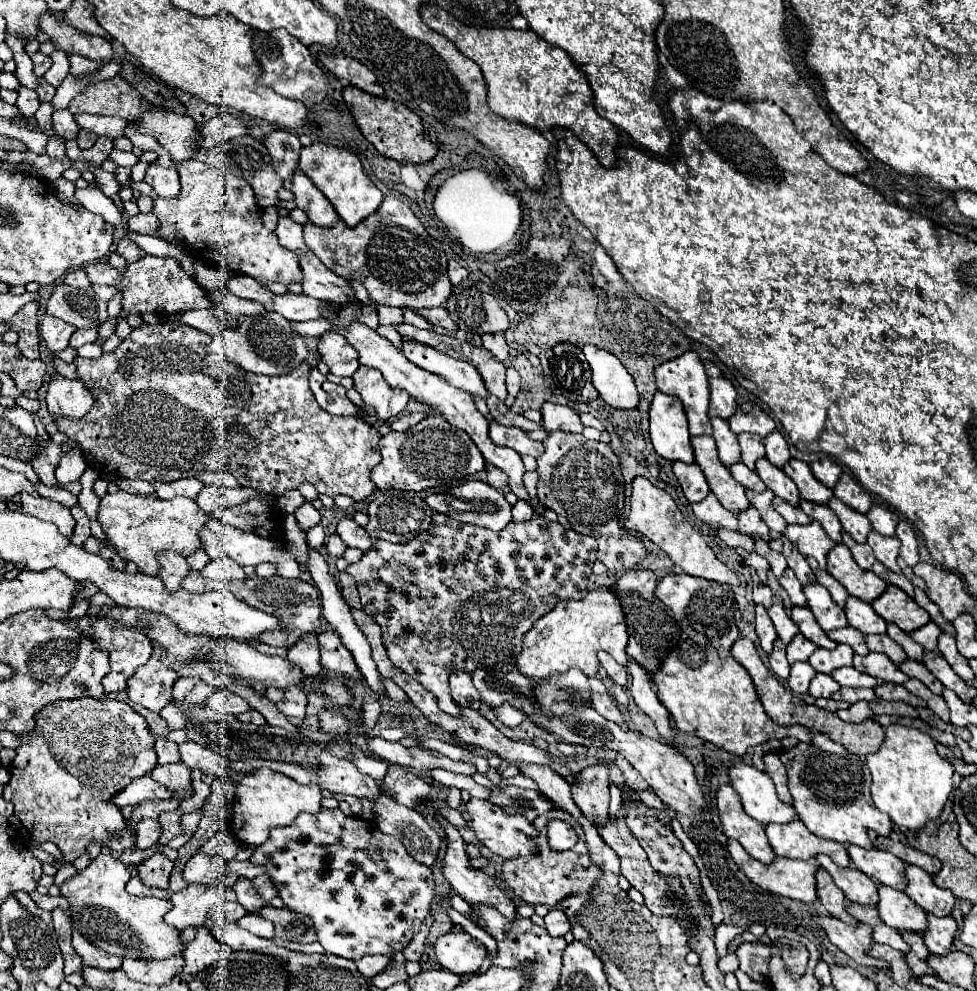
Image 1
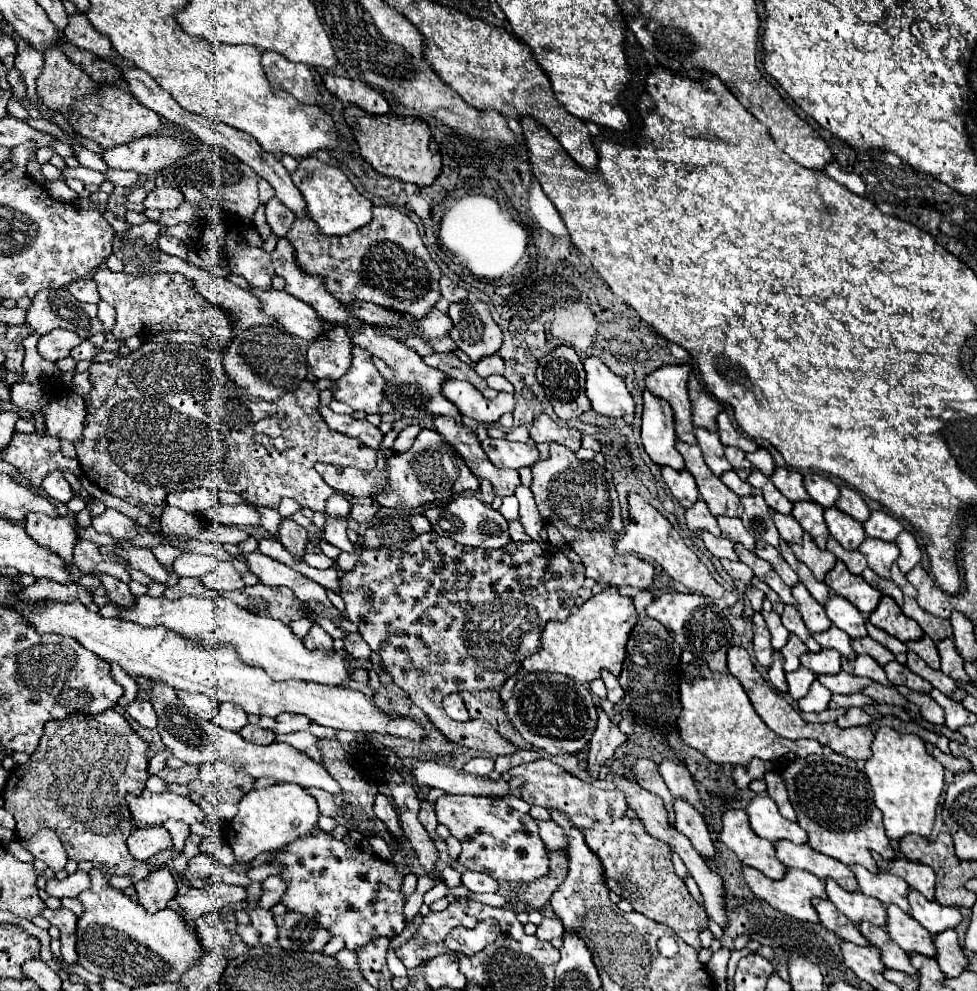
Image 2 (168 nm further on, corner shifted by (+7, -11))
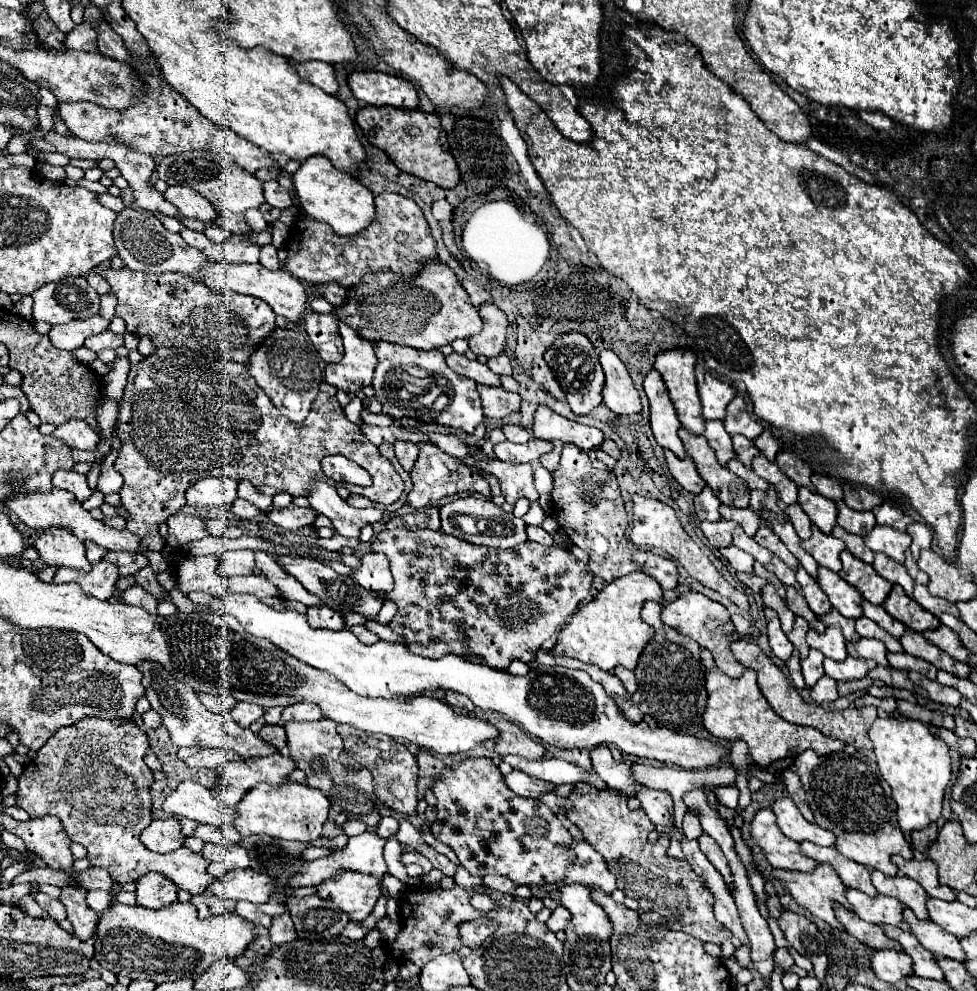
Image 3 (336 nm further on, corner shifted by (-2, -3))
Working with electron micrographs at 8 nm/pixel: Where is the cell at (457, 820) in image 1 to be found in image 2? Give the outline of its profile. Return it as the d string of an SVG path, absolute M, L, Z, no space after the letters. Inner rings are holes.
M427 800L422 801L418 818L429 833L434 832L439 824L435 814L434 804Z

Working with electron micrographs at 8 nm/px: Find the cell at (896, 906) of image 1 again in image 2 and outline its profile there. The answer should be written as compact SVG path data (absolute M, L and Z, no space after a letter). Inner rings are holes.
M887 906L887 932L891 940L905 952L917 952L923 956L935 956L935 946L931 946L933 936L899 906Z

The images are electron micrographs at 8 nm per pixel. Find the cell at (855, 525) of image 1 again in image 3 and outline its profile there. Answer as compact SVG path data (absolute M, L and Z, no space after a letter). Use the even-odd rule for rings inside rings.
M842 500L836 502L836 506L838 506L838 524L844 530L858 534L858 536L866 536L876 526L872 512L856 512L856 510L848 508Z

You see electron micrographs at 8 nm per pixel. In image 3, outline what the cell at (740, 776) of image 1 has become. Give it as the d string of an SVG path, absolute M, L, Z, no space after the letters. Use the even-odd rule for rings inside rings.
M790 798L776 800L772 804L772 812L778 818L780 830L794 842L810 840L820 846L834 846L836 836L832 836L830 830L824 830L818 824L810 824L808 820L804 820L804 816L800 814L800 810L796 808L796 804Z

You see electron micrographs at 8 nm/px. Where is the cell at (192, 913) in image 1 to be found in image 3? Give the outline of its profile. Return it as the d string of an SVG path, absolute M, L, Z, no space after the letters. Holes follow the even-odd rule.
M246 868L246 870L232 870L224 874L222 878L214 880L210 888L216 896L232 902L248 900L254 904L264 904L268 902L276 884L278 884L276 878L262 874L254 868Z

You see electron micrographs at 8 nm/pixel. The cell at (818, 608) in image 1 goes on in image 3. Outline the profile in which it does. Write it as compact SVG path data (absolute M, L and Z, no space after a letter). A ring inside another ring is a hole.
M800 566L796 570L796 580L802 586L802 594L804 594L806 602L808 602L808 606L810 606L810 610L816 616L820 616L820 614L824 614L824 612L828 612L832 608L832 604L828 604L828 596L822 592L818 582L808 572L804 572L804 568L800 568Z

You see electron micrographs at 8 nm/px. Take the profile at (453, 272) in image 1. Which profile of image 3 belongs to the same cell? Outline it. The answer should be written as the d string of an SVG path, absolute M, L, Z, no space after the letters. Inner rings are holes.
M462 280L462 286L466 288L466 292L468 292L468 296L472 298L472 304L474 304L476 308L480 308L484 302L492 302L492 296L490 296L484 288L476 286L474 282L470 282L470 280Z

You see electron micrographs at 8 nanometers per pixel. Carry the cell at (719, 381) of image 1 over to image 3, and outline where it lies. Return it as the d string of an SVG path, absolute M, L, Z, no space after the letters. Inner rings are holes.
M696 364L696 380L704 408L704 420L724 420L726 406L736 396L736 390L728 382L712 376L700 364Z

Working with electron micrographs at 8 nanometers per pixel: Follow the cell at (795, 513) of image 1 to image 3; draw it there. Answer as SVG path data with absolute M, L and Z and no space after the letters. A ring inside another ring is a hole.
M790 504L790 506L786 506L786 514L788 514L792 526L796 528L796 534L798 534L802 540L808 540L808 538L812 536L812 532L810 532L812 522L810 522L810 518L806 516L806 512L802 510L802 506L800 506L800 504Z

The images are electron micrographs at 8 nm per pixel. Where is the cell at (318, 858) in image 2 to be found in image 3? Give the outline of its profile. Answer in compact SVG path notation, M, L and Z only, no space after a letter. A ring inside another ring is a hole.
M340 872L340 876L324 880L316 894L338 904L352 920L362 922L380 898L380 880L360 872Z

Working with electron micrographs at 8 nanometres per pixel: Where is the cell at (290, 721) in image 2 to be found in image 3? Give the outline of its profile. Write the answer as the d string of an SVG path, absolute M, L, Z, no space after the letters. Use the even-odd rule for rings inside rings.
M310 702L286 706L282 712L282 722L286 722L286 720L302 722L302 720L320 720L320 718L324 718L324 714L320 712L320 708L316 708L316 704L310 704Z

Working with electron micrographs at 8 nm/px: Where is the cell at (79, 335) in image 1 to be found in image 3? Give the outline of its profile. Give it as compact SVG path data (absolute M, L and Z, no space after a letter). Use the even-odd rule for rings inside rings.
M106 330L106 332L102 332L102 334L96 334L96 336L90 336L86 342L84 342L84 346L86 348L90 348L90 350L94 350L94 352L100 352L100 350L104 350L104 348L118 348L118 346L124 346L124 338L122 336L118 336L118 334L114 334L114 332L110 332L110 330Z

